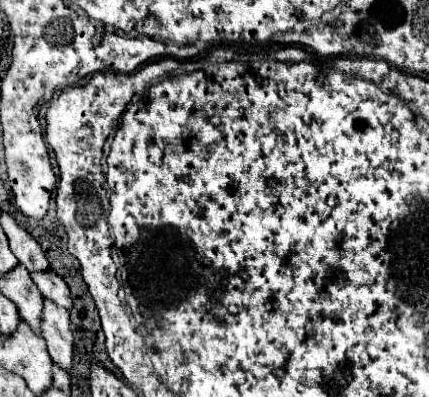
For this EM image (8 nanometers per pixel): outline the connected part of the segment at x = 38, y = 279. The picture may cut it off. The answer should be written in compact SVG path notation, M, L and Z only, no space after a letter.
M34 272L30 274L34 284L38 286L38 290L42 292L44 298L50 298L50 302L54 302L56 306L62 306L66 310L72 310L72 296L70 296L70 288L68 284L56 276L54 272Z

